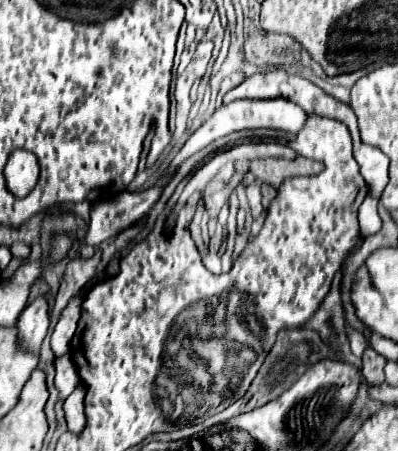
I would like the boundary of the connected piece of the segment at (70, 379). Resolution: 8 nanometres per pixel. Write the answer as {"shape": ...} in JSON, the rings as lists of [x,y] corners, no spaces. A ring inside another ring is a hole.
{"shape":[[[65,354],[55,359],[54,384],[58,390],[58,399],[65,400],[76,388],[80,378],[77,364],[69,354]]]}

